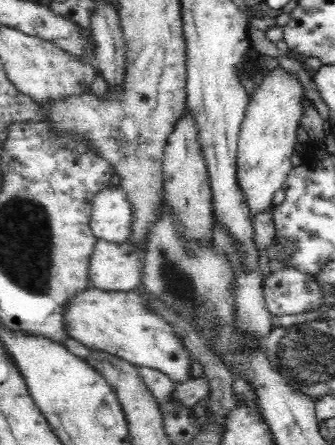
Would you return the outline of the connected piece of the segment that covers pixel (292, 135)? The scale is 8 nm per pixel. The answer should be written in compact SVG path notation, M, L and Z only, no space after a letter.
M268 71L249 97L238 139L237 177L252 218L273 208L274 193L283 189L293 168L291 156L297 143L296 125L300 125L304 113L303 107L300 107L303 97L302 85L286 71Z

